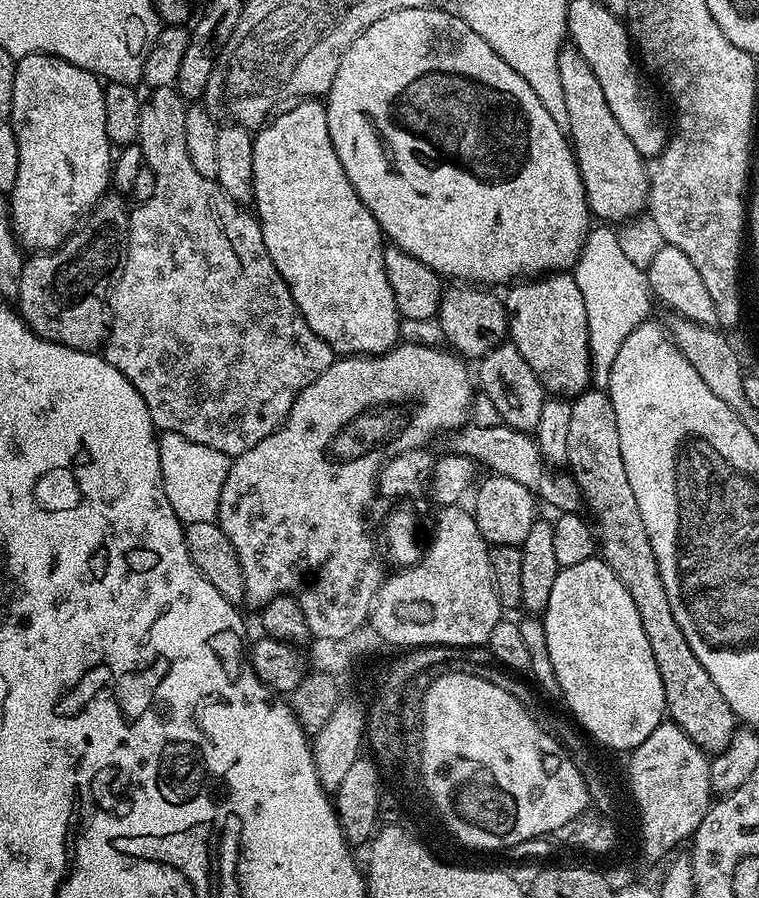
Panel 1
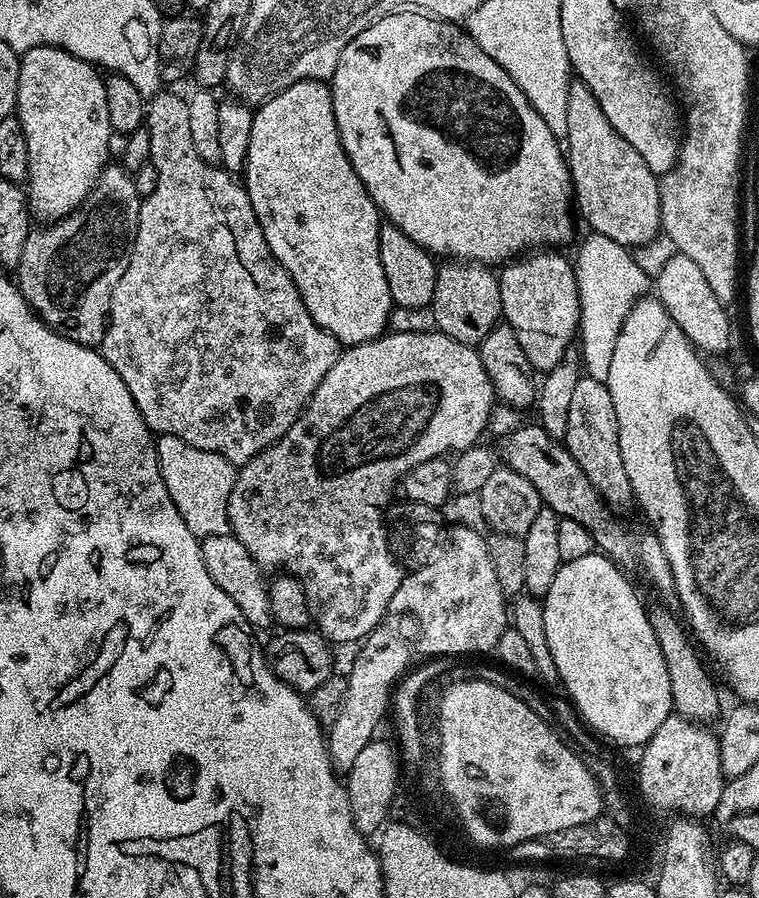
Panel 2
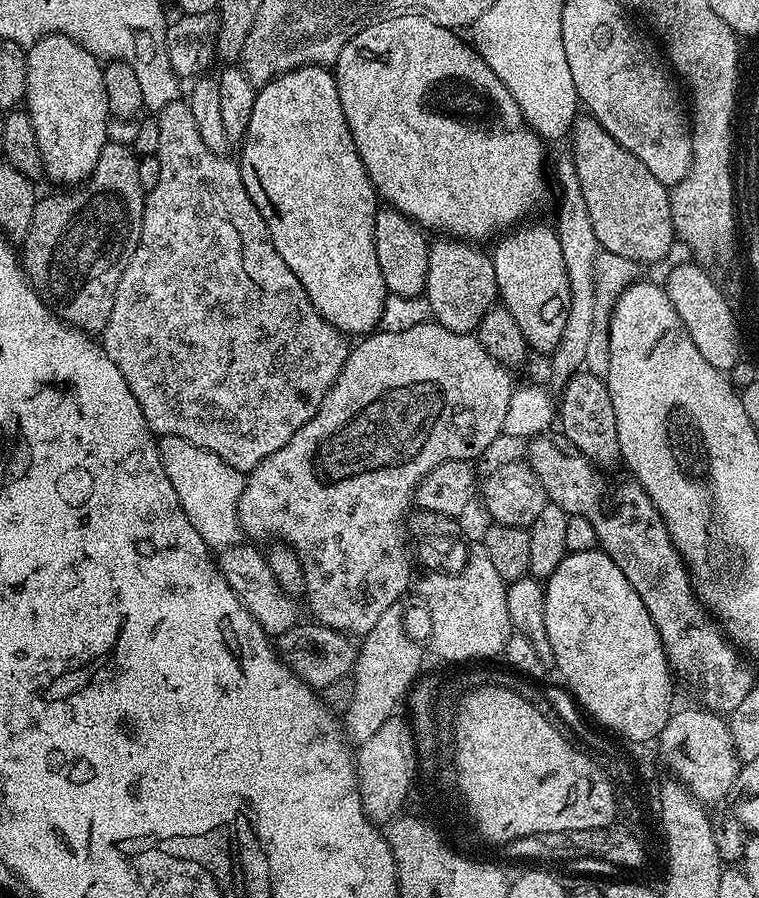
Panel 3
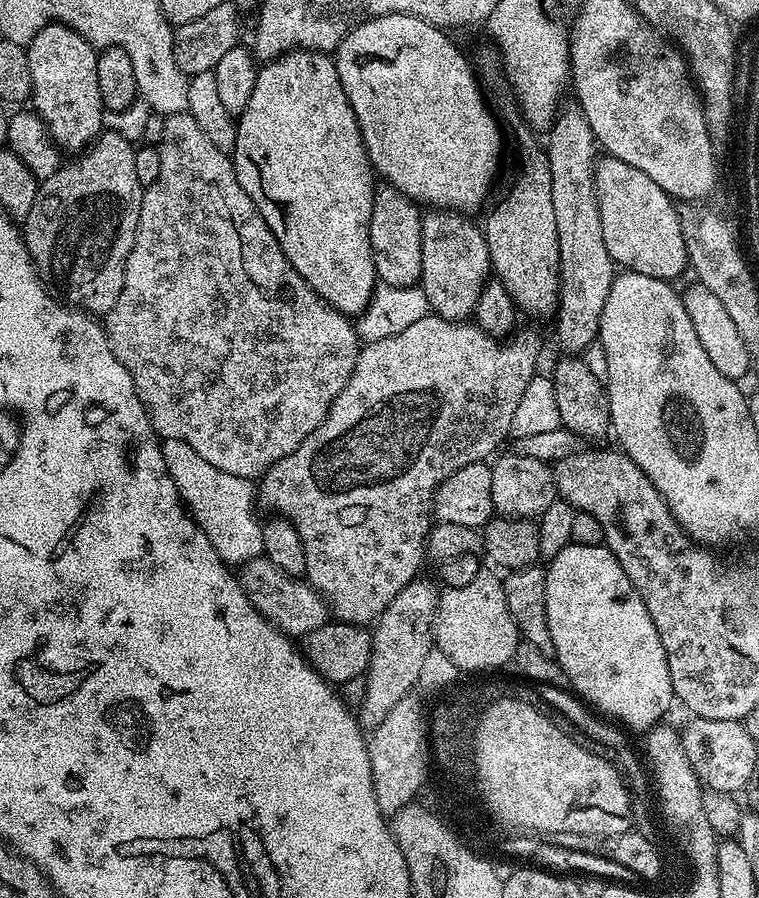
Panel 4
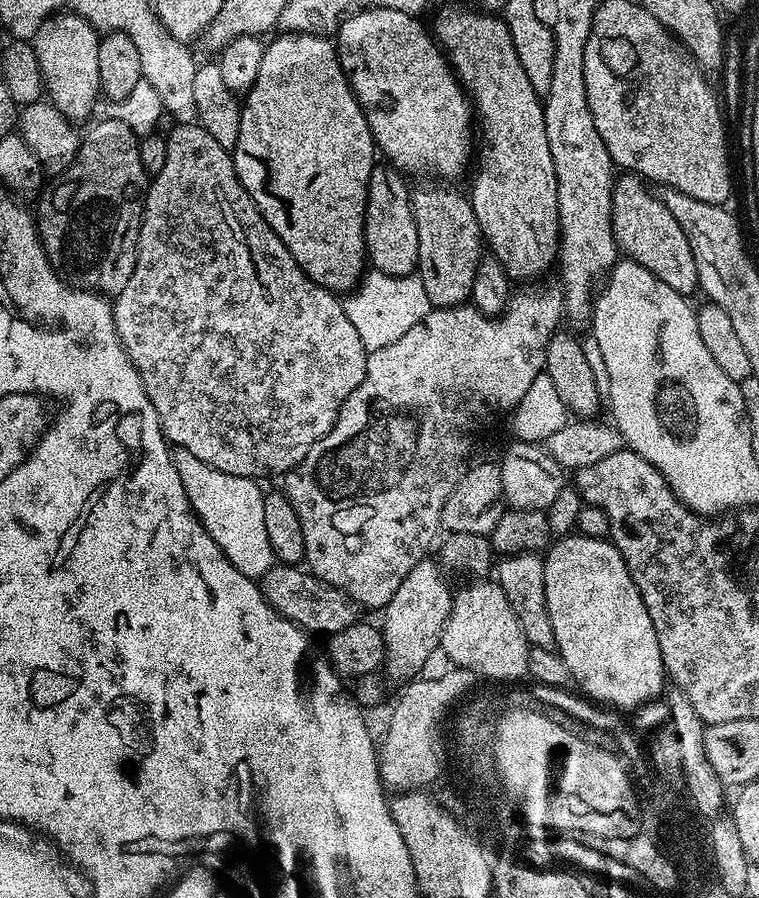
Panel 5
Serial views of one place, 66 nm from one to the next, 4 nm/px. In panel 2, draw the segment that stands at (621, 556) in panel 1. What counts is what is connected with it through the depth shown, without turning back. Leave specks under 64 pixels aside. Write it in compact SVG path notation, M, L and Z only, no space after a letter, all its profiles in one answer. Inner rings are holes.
M581 375L574 386L574 395L570 398L568 425L563 445L582 466L582 474L590 478L598 494L613 510L621 510L633 503L630 478L626 478L626 466L622 466L622 450L618 442L618 414L614 414L614 398L610 398L610 390L603 380L595 380L588 375ZM653 607L648 617L650 626L654 630L654 638L658 638L658 646L662 646L662 658L666 658L666 671L670 674L670 694L675 715L695 720L697 724L711 725L713 723L711 720L716 715L717 717L721 715L720 692L696 654L697 647L690 639L685 625L679 619L676 621L664 608Z

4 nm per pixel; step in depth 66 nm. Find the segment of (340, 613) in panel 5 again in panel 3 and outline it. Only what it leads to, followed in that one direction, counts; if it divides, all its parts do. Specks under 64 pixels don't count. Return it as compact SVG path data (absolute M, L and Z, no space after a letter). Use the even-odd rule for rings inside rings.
M241 542L235 544L233 548L225 548L219 553L218 563L222 578L238 594L242 606L262 626L262 630L268 633L269 637L280 636L286 630L290 630L294 625L301 623L300 608L293 597L287 596L282 590L282 586L274 578L268 565L268 557L263 551L259 552L257 545L252 542Z

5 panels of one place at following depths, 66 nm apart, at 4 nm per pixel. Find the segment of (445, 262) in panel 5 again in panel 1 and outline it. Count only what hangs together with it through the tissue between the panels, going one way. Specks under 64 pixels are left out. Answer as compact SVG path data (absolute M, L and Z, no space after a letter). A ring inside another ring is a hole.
M456 282L451 286L445 287L444 295L440 297L438 319L443 339L447 343L452 343L449 344L451 351L469 361L479 361L480 357L490 354L490 350L505 343L509 312L504 308L503 299L499 295L496 297L492 293L495 291L487 287L477 286L471 282Z

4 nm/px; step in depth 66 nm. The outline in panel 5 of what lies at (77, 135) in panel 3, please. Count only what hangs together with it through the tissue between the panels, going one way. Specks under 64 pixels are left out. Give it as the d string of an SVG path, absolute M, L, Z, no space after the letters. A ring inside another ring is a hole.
M54 12L38 26L30 41L44 78L44 91L50 103L73 122L92 116L101 95L98 78L98 46L101 33L73 12Z

